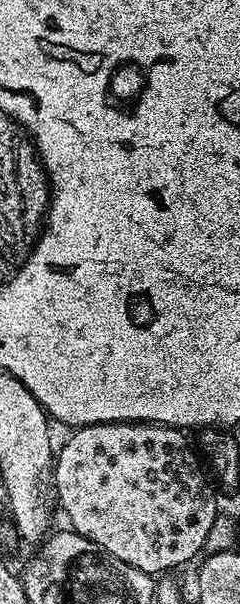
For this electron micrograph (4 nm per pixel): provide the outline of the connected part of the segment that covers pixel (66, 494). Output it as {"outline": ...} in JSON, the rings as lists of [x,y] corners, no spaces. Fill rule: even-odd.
{"outline":[[[101,422],[91,426],[79,426],[71,434],[74,435],[63,446],[57,447],[52,471],[52,490],[56,495],[57,505],[58,502],[62,505],[62,510],[66,513],[67,520],[70,521],[67,522],[69,529],[73,530],[75,534],[100,544],[100,548],[104,548],[112,556],[124,560],[124,564],[132,564],[132,568],[140,568],[151,576],[162,576],[158,574],[164,573],[165,570],[174,570],[177,566],[192,561],[194,557],[197,559],[205,551],[205,540],[208,539],[208,532],[211,531],[213,522],[220,515],[220,509],[218,509],[217,500],[214,499],[214,490],[210,487],[211,479],[208,477],[195,447],[192,442],[192,447],[190,447],[190,442],[186,439],[189,437],[183,431],[173,426],[159,426],[157,422]]]}

